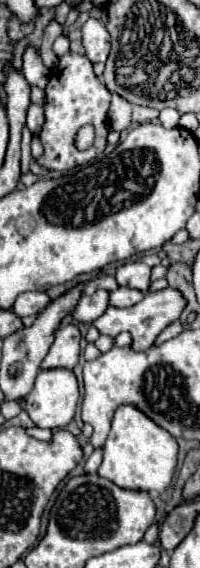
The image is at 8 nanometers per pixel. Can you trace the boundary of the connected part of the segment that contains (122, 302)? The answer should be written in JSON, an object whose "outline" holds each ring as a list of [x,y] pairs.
{"outline":[[[118,287],[116,291],[110,293],[110,305],[112,307],[132,307],[140,299],[144,299],[144,293],[130,289],[130,287]]]}

